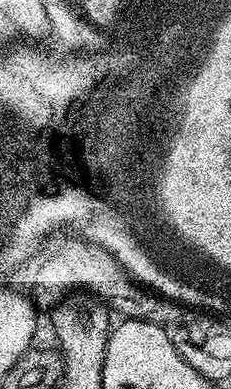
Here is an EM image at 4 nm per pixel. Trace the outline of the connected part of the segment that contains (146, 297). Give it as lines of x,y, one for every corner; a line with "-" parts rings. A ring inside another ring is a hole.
53,237
45,242
42,249
43,257
35,264
37,267
30,279
32,287
30,293
37,308
44,307
46,311
51,310
67,298
68,289
82,286
115,314
120,313
122,314
120,316
127,320
161,325
163,320
171,318
172,310
178,303
161,300
150,289
134,281
125,268
105,248
82,239
64,237
58,240

